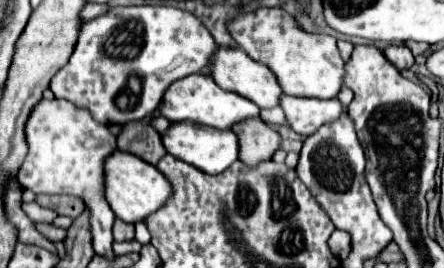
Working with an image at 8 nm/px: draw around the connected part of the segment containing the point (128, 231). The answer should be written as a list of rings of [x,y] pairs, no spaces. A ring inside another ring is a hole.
[[[116,219],[112,228],[113,238],[117,242],[130,241],[135,237],[135,226]]]

